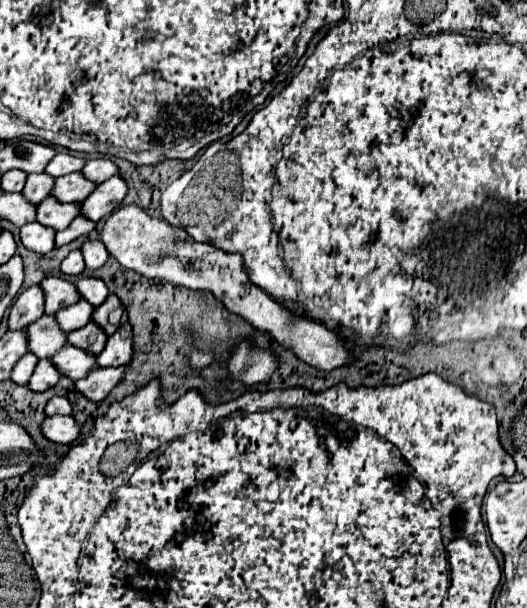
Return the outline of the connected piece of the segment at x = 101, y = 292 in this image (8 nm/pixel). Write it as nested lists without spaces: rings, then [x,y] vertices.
[[[83,277],[77,283],[77,291],[81,293],[81,297],[85,297],[95,307],[99,307],[109,295],[107,285],[103,285],[103,281],[99,281],[99,277]]]

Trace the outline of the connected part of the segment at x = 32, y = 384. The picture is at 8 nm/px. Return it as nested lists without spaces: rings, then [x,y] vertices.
[[[43,359],[37,363],[35,373],[29,381],[29,389],[33,391],[47,391],[53,385],[57,385],[57,381],[61,379],[59,369],[55,369],[55,365],[51,365],[51,359]]]

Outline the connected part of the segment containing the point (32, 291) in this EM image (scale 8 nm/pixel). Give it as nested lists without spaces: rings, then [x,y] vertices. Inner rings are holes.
[[[39,285],[25,289],[13,303],[9,313],[9,329],[23,329],[45,315],[45,297]]]

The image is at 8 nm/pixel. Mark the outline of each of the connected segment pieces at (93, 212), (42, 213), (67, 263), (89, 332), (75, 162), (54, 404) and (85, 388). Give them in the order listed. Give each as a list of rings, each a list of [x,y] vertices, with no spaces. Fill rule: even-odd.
[[[115,175],[109,181],[99,183],[97,189],[83,201],[81,215],[89,217],[91,221],[99,221],[101,217],[111,215],[121,205],[127,191],[127,181],[121,175]]]
[[[47,197],[47,201],[41,201],[37,207],[37,221],[57,231],[67,229],[67,225],[79,215],[79,205],[79,201],[73,205],[63,205],[61,201],[55,201],[55,197]]]
[[[79,249],[71,251],[61,263],[61,271],[67,275],[79,275],[83,269],[85,269],[85,265],[83,265],[83,255],[79,253]]]
[[[93,321],[87,323],[85,327],[71,331],[67,335],[67,341],[79,349],[85,349],[89,353],[99,355],[103,351],[103,343],[107,341],[107,333],[103,333],[103,329],[99,329],[99,325],[95,325]]]
[[[57,153],[45,171],[53,177],[61,177],[61,175],[67,175],[73,171],[81,171],[83,165],[85,165],[85,159],[81,159],[81,157],[75,157],[69,153]]]
[[[53,397],[49,405],[45,405],[45,413],[47,415],[71,415],[73,407],[67,397]]]
[[[107,367],[107,369],[93,369],[85,379],[75,381],[75,389],[81,391],[91,401],[103,401],[111,389],[115,389],[125,375],[123,367]]]

